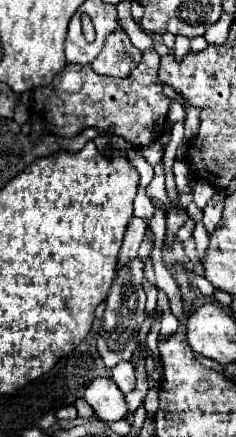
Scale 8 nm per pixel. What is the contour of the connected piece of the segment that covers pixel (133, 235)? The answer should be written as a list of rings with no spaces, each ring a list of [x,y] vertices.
[[[133,217],[129,221],[125,237],[123,237],[123,247],[119,253],[119,265],[125,265],[129,259],[137,255],[137,249],[145,237],[145,229],[147,229],[147,221],[143,217]]]

